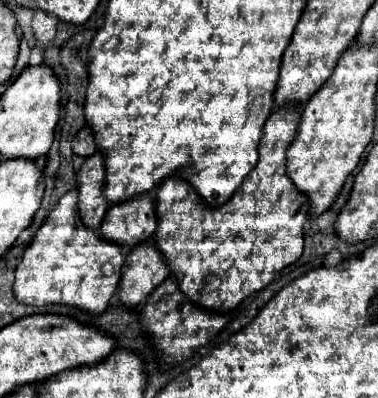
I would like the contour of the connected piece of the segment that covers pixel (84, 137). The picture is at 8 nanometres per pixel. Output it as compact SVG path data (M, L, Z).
M82 128L76 136L76 140L72 142L72 150L74 154L80 154L80 156L90 156L96 152L96 142L94 142L94 134L90 132L90 128Z

